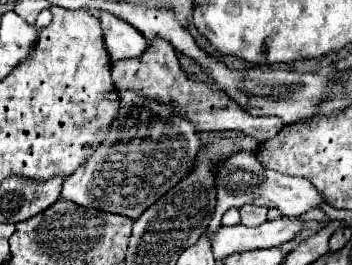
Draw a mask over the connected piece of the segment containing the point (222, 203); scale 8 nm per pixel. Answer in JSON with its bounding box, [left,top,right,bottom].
[208,154,328,230]

